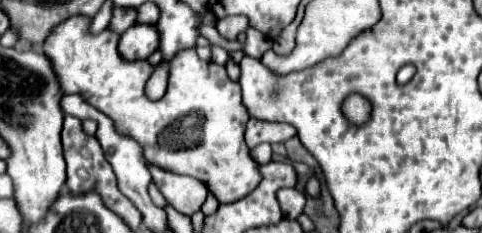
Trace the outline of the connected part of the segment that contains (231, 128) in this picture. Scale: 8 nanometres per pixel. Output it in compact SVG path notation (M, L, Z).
M73 16L65 22L61 22L51 36L43 42L43 52L51 58L55 72L59 76L59 84L63 86L65 94L79 94L83 96L91 106L107 114L111 120L115 120L115 126L131 134L143 148L145 148L145 158L147 162L175 172L183 176L193 176L199 182L203 182L209 192L219 200L219 204L229 204L235 200L241 200L247 196L255 186L261 182L261 172L259 164L251 158L249 148L245 144L245 126L249 122L247 108L241 102L241 88L237 82L233 82L225 68L215 64L215 62L203 62L199 60L195 50L185 50L179 52L179 58L171 62L171 72L169 72L169 86L163 98L159 100L149 100L145 96L145 82L149 80L153 66L145 60L137 62L127 62L121 58L117 50L119 34L111 30L103 30L101 34L93 36L89 34L89 18Z

